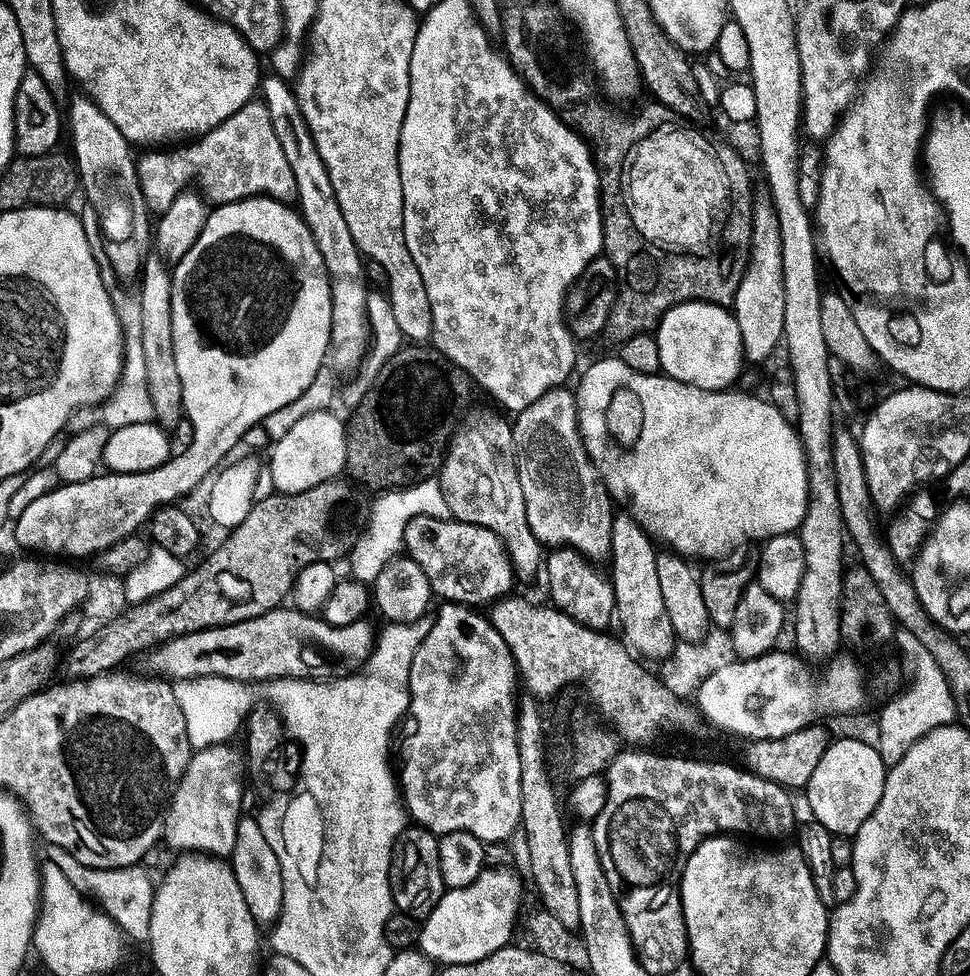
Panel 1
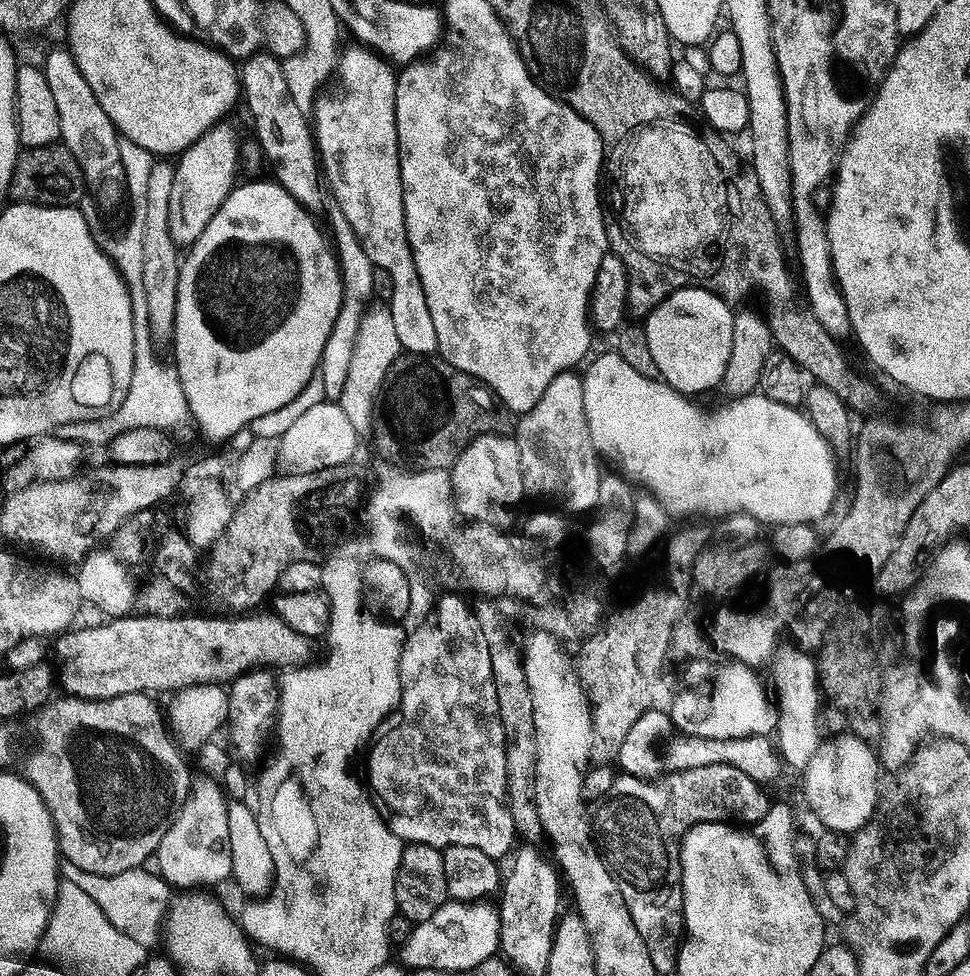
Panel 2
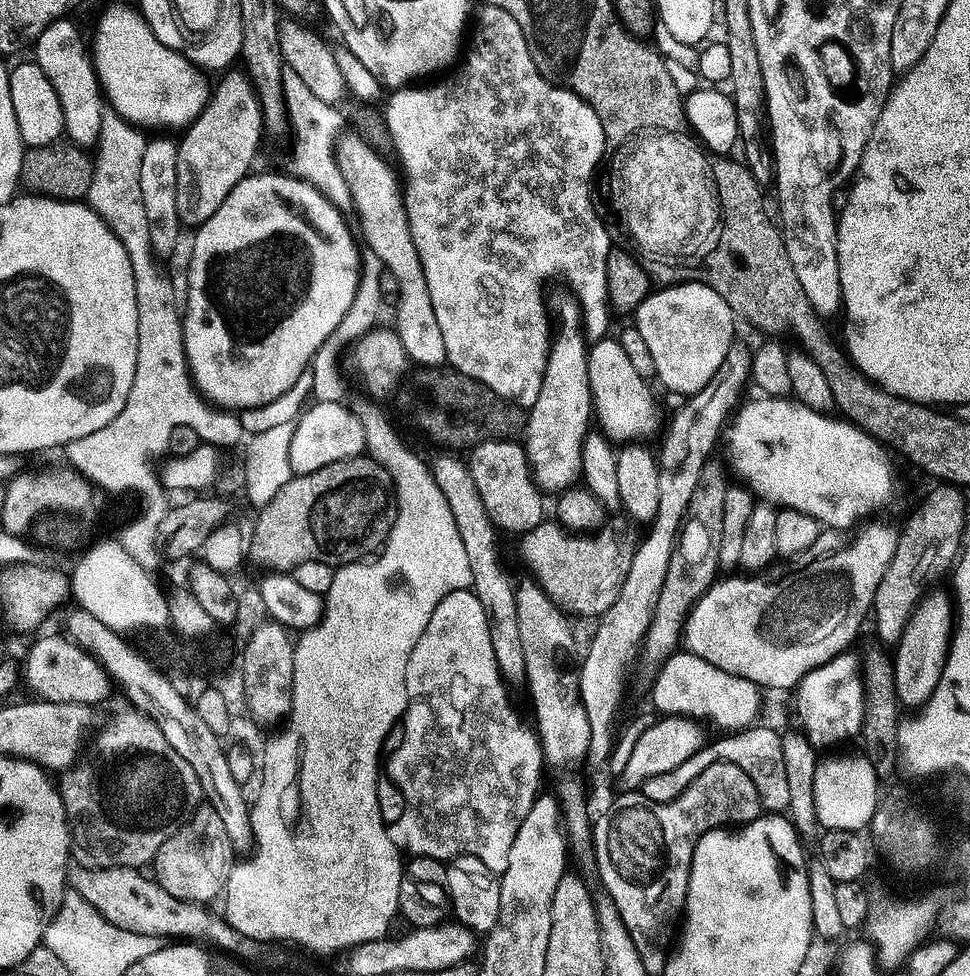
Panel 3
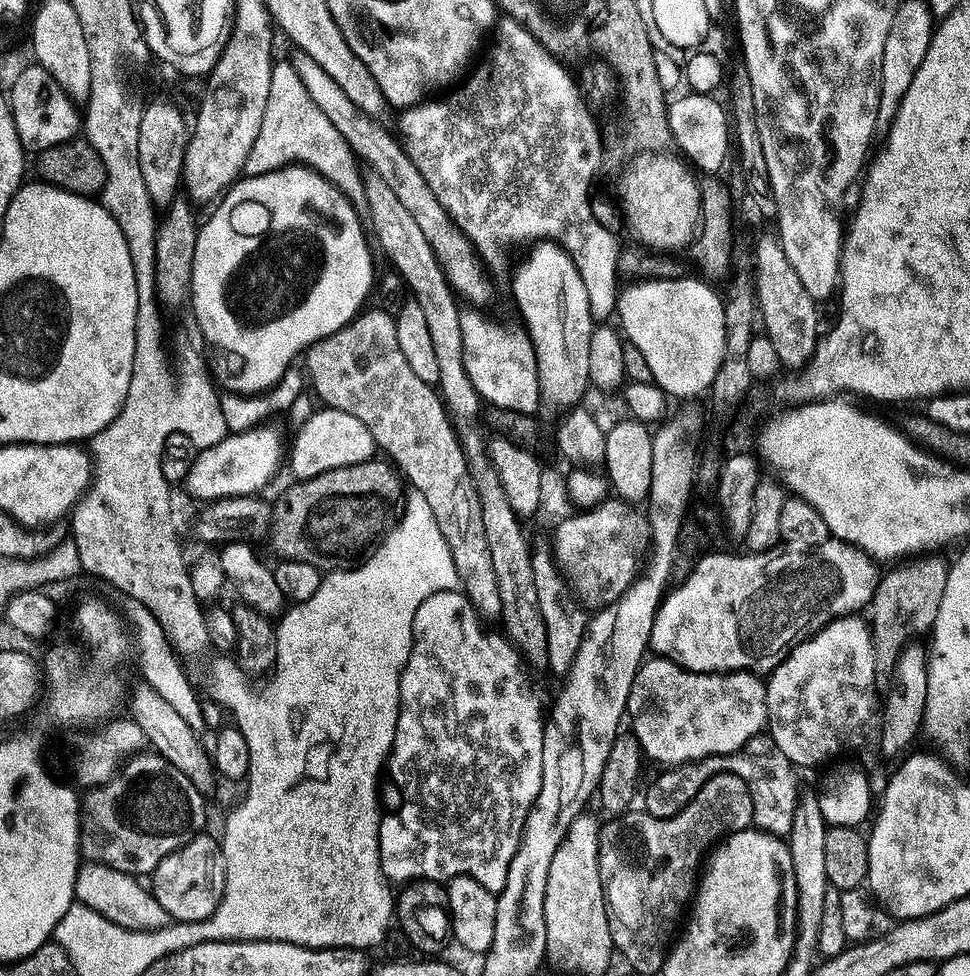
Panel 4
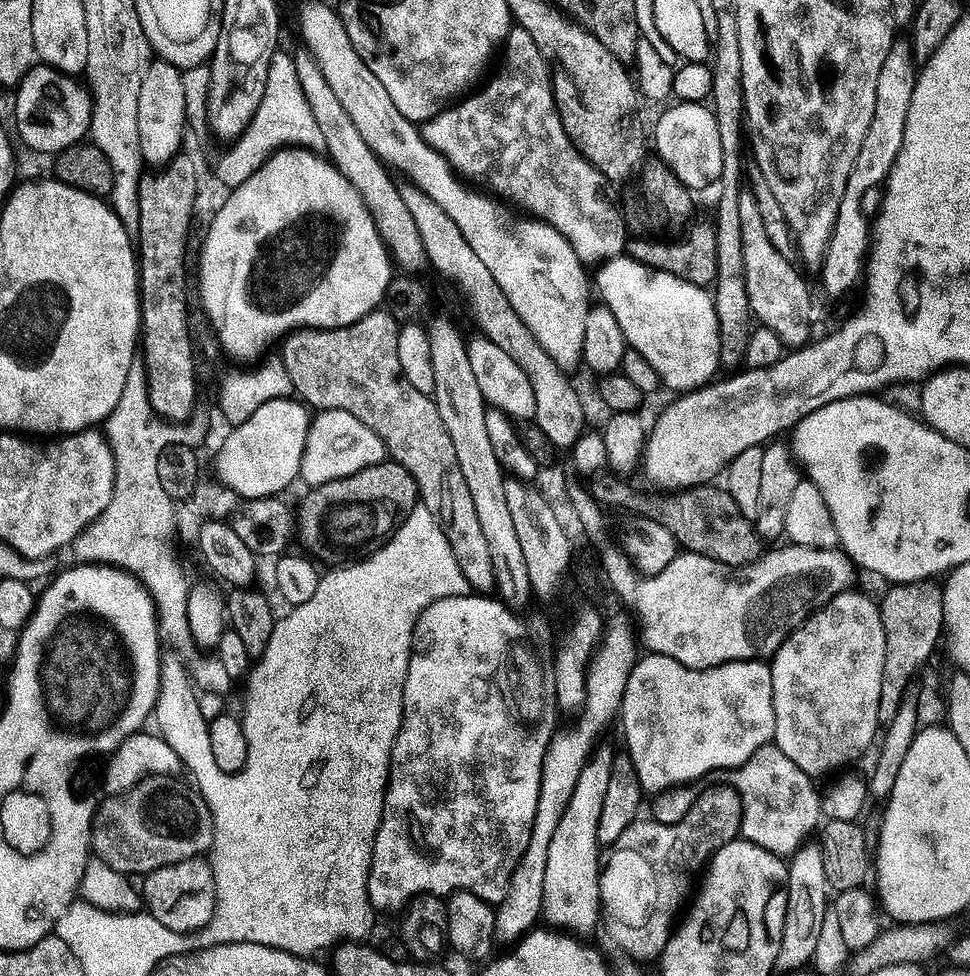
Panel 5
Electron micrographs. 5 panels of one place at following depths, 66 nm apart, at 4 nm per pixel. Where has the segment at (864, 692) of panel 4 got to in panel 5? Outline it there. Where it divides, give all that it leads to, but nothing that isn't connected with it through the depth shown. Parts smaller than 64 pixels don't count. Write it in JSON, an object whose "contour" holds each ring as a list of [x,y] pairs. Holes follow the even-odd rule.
{"contour":[[[853,590],[851,592],[844,592],[838,598],[834,598],[831,602],[826,605],[826,607],[820,609],[819,612],[813,612],[812,617],[802,625],[802,627],[797,630],[793,636],[783,644],[782,647],[776,652],[774,659],[771,661],[772,666],[772,681],[774,682],[774,714],[776,715],[776,739],[774,744],[779,747],[783,754],[786,754],[787,758],[790,758],[791,761],[795,763],[799,767],[799,769],[804,770],[806,774],[813,778],[819,778],[819,776],[828,776],[831,772],[839,773],[841,770],[839,768],[844,768],[847,764],[852,764],[855,762],[859,756],[864,756],[868,752],[868,747],[871,746],[872,743],[877,743],[878,737],[881,735],[882,732],[882,725],[880,722],[880,703],[882,702],[882,678],[884,677],[884,671],[886,670],[886,630],[882,626],[882,614],[880,613],[880,606],[879,603],[874,599],[871,600],[868,596],[863,596],[860,593],[860,590]]]}

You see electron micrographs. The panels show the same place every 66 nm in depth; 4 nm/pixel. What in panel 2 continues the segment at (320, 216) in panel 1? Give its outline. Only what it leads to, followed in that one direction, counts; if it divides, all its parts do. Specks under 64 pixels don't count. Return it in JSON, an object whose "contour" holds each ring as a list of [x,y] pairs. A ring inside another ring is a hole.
{"contour":[[[267,50],[257,51],[256,55],[243,61],[240,82],[243,103],[248,103],[248,112],[256,123],[256,134],[264,152],[272,163],[277,164],[275,179],[302,207],[313,214],[320,214],[324,208],[326,188],[322,183],[314,130],[309,117],[298,110],[291,97],[281,61]]]}

